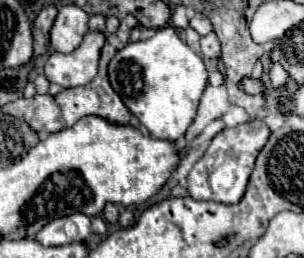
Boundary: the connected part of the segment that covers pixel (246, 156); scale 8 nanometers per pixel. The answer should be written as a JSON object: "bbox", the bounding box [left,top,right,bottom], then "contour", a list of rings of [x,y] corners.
{"bbox":[187,119,269,203],"contour":[[[261,119],[249,121],[245,125],[223,129],[209,145],[205,155],[193,165],[187,177],[187,191],[193,199],[199,201],[217,201],[217,203],[237,203],[247,187],[249,175],[255,165],[257,153],[263,149],[269,139],[269,129]]]}

